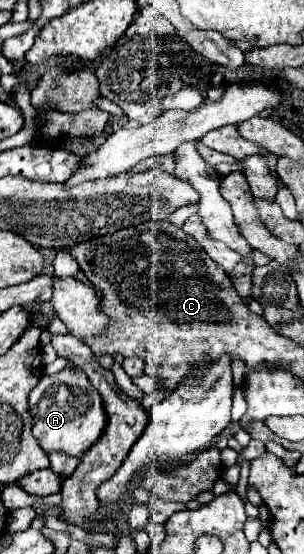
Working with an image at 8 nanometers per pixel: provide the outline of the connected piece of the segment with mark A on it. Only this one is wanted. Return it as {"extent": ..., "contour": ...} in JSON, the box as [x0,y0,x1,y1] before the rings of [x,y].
{"extent":[29,366,107,456],"contour":[[[71,366],[39,380],[29,394],[29,412],[33,418],[33,436],[47,454],[61,452],[65,456],[81,456],[101,436],[107,424],[99,392],[83,372],[75,372]]]}

